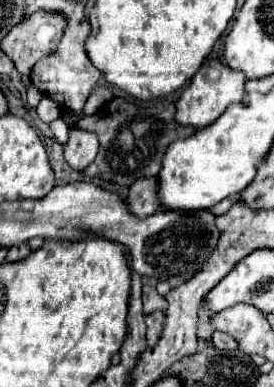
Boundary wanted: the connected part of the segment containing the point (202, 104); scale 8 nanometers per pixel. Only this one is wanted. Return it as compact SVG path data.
M218 59L208 61L200 67L200 71L192 77L190 85L184 89L176 103L176 123L190 125L194 129L202 129L210 123L214 123L232 103L238 103L244 95L244 75L240 71L234 71L226 65L222 65Z

